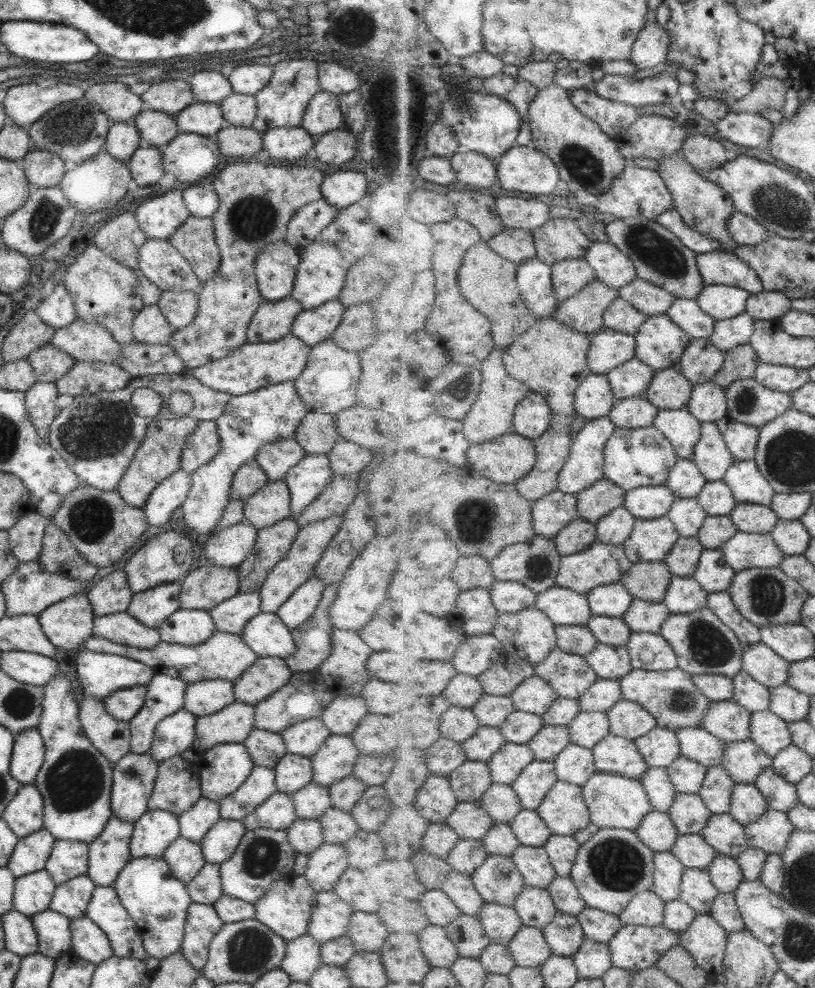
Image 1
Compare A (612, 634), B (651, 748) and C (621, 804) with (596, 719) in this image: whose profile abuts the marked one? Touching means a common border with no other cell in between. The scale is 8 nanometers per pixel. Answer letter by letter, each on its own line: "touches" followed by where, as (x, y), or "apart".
A: apart
B: apart
C: apart

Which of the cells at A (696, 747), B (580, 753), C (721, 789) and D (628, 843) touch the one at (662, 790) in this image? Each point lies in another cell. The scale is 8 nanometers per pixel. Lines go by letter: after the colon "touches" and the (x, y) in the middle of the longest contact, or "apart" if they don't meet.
A: apart
B: apart
C: apart
D: apart

